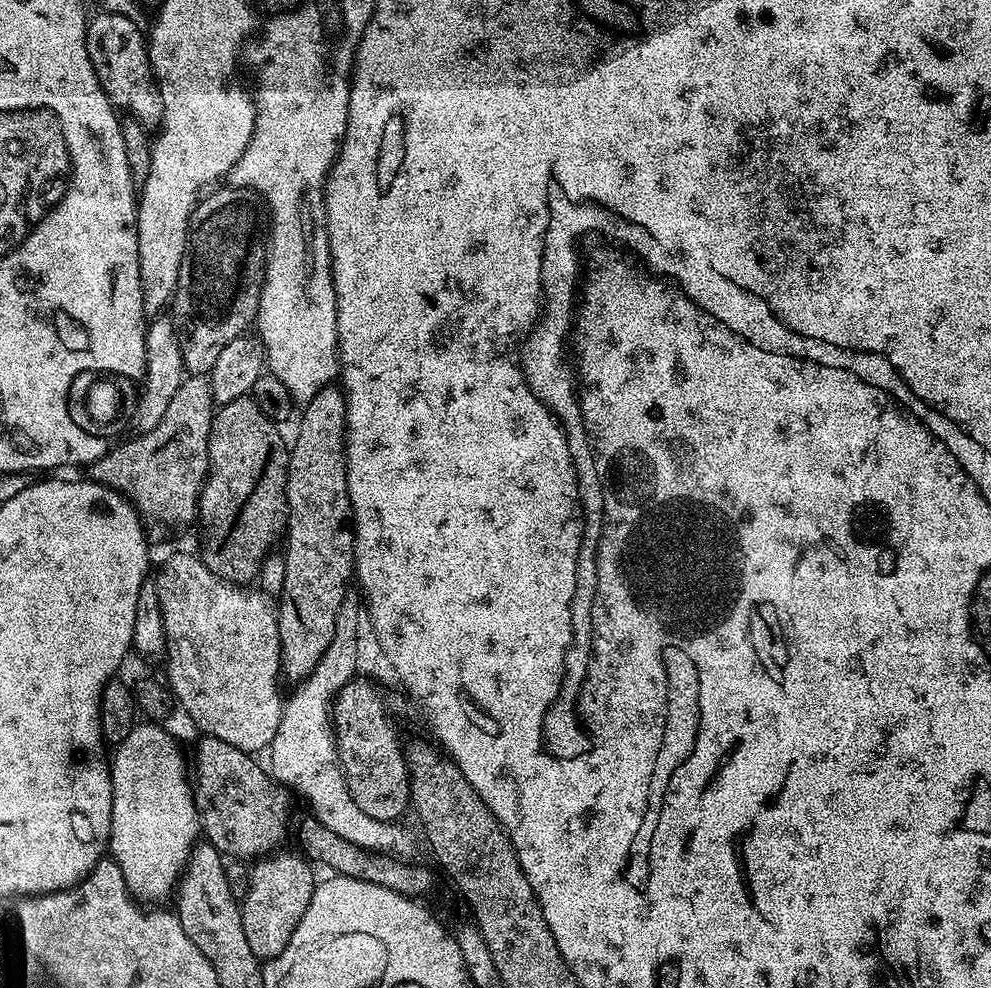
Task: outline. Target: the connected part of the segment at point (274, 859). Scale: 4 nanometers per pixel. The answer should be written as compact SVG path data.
M284 851L257 859L251 865L248 892L240 904L246 942L250 942L250 950L261 962L270 961L286 950L290 934L298 930L298 922L302 922L302 914L306 914L318 883L318 876L312 873L313 865L303 855Z

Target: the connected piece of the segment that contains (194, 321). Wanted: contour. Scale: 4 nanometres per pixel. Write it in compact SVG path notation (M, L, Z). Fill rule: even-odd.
M217 187L215 190L212 190L217 190L217 192L212 192L209 196L207 193L207 195L197 203L195 210L192 212L192 216L188 219L188 237L186 238L186 246L184 247L182 270L178 274L176 295L173 296L170 301L170 316L175 323L177 332L180 333L180 349L184 352L184 366L185 369L192 374L211 373L214 362L218 362L218 354L222 354L224 347L228 345L229 342L234 342L234 338L245 335L245 333L255 325L256 315L258 314L258 302L260 301L262 285L264 284L264 271L266 270L266 262L268 261L266 229L270 224L270 213L264 203L263 196L259 196L252 188L227 187L228 188Z

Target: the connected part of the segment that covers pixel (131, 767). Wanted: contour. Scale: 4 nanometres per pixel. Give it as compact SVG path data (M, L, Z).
M156 722L137 723L130 734L126 734L123 742L115 745L113 752L116 753L110 756L112 821L107 851L118 870L122 870L122 878L126 878L126 886L133 896L144 902L164 902L160 900L167 896L169 899L173 895L188 856L202 832L200 816L196 812L189 761L188 764L184 761L184 752L176 745L175 738Z

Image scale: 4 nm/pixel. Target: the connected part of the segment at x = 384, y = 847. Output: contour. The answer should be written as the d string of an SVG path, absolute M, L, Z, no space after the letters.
M350 590L344 595L338 610L336 633L326 646L326 654L318 658L318 666L305 679L295 685L292 697L287 697L278 734L274 734L267 749L267 767L278 784L284 785L309 804L311 815L319 819L324 827L338 834L338 837L352 842L354 846L366 848L372 853L406 854L412 848L412 840L396 822L370 818L364 813L350 794L340 765L336 749L336 729L332 727L332 702L336 693L348 680L357 675L356 663L360 660L360 616L362 620L362 596L359 591Z

